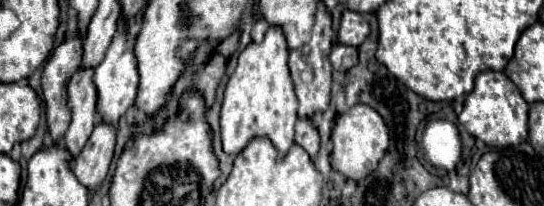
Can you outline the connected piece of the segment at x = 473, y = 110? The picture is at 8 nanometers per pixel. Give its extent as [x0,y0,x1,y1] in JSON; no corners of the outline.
[458,71,528,147]

